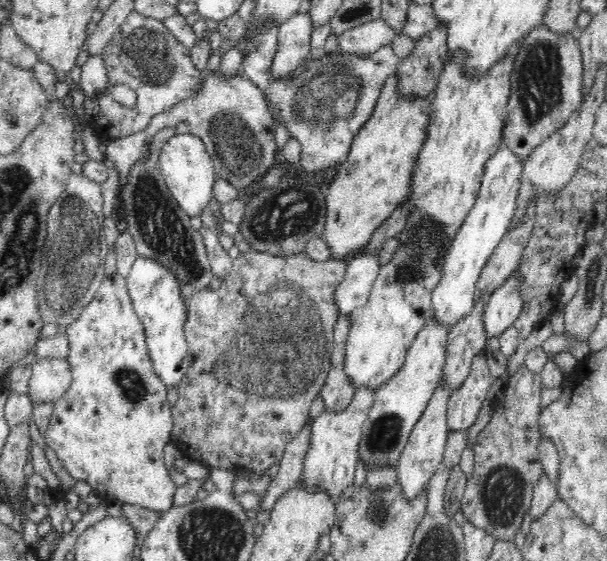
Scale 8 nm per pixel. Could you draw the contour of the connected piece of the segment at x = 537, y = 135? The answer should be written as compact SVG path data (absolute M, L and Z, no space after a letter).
M544 23L528 32L514 47L513 70L509 74L511 89L504 129L504 146L525 161L541 142L566 126L568 119L582 104L583 59L576 36L555 34Z

